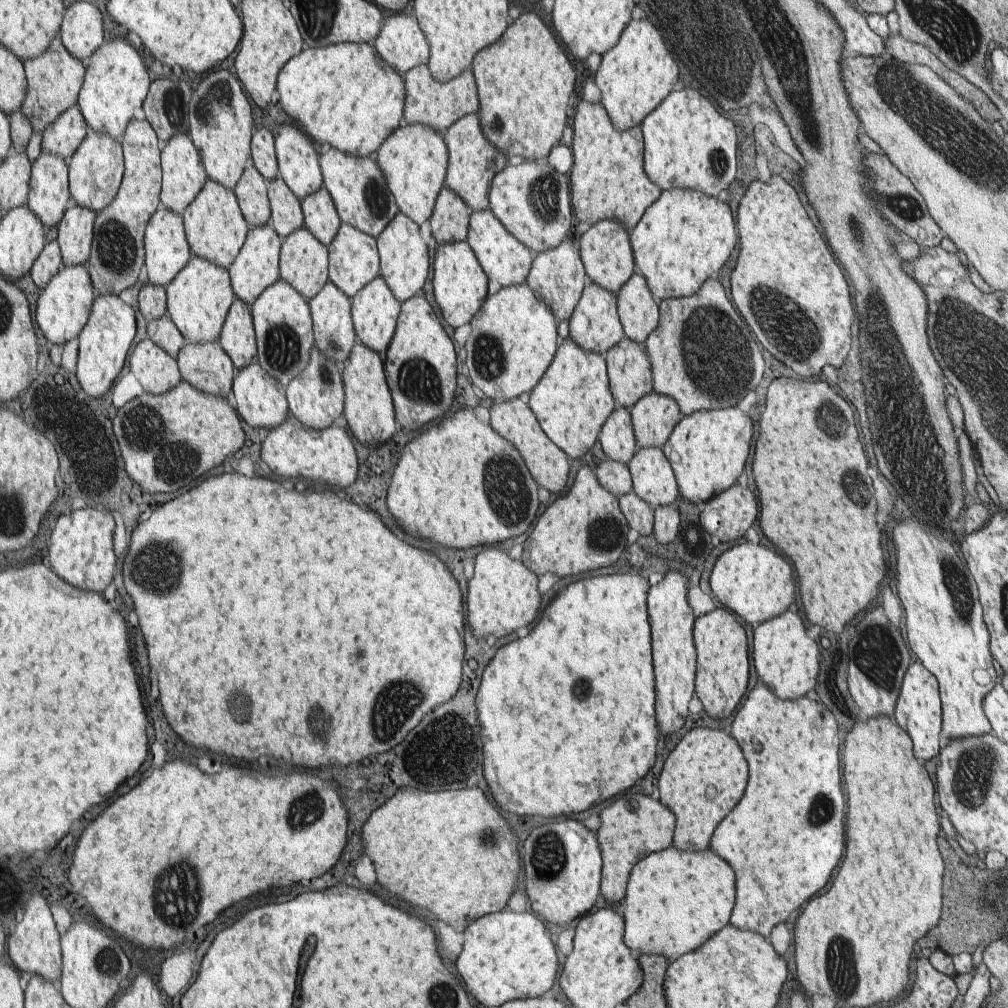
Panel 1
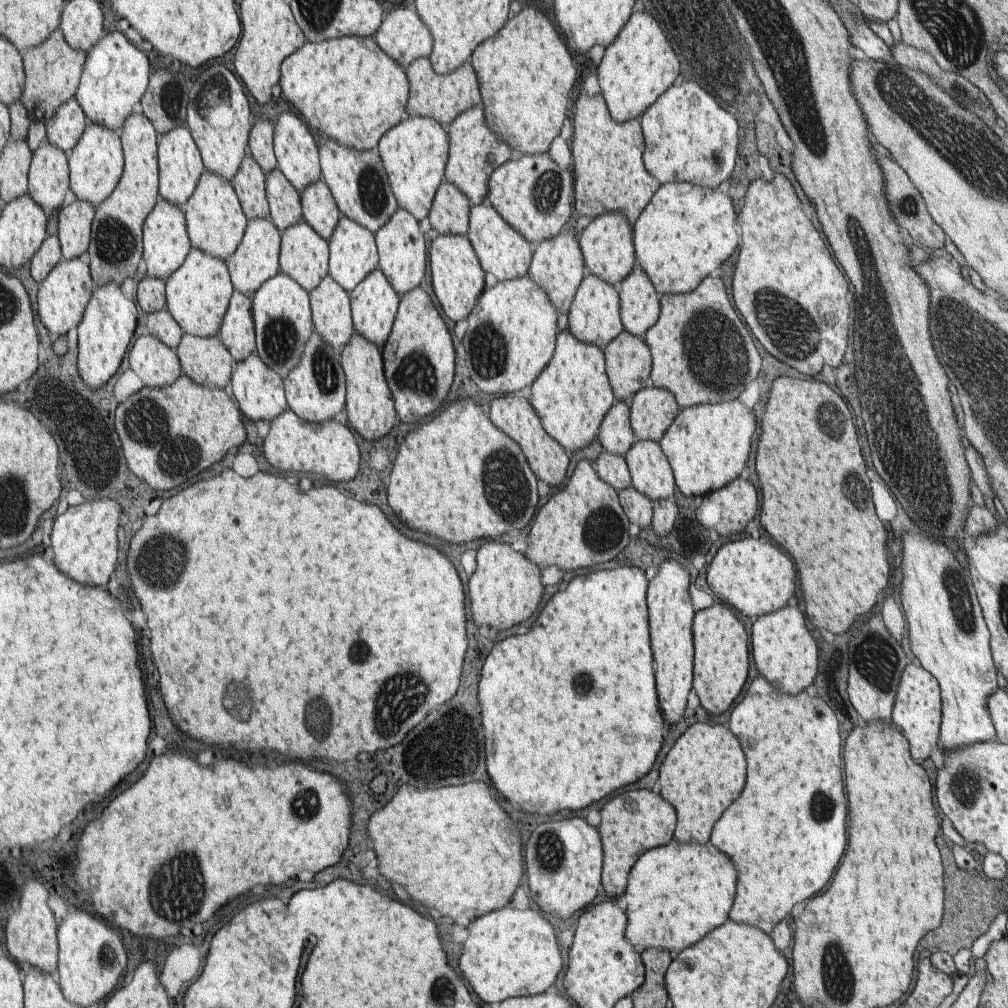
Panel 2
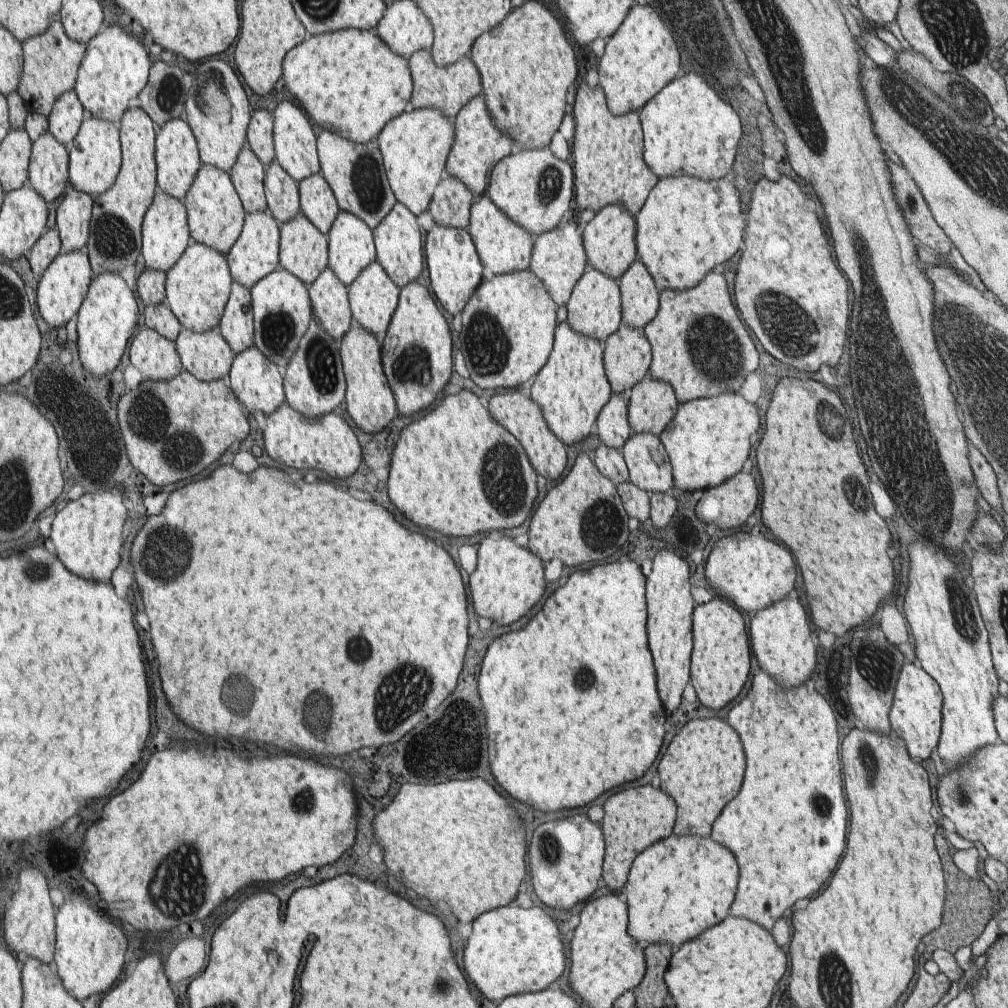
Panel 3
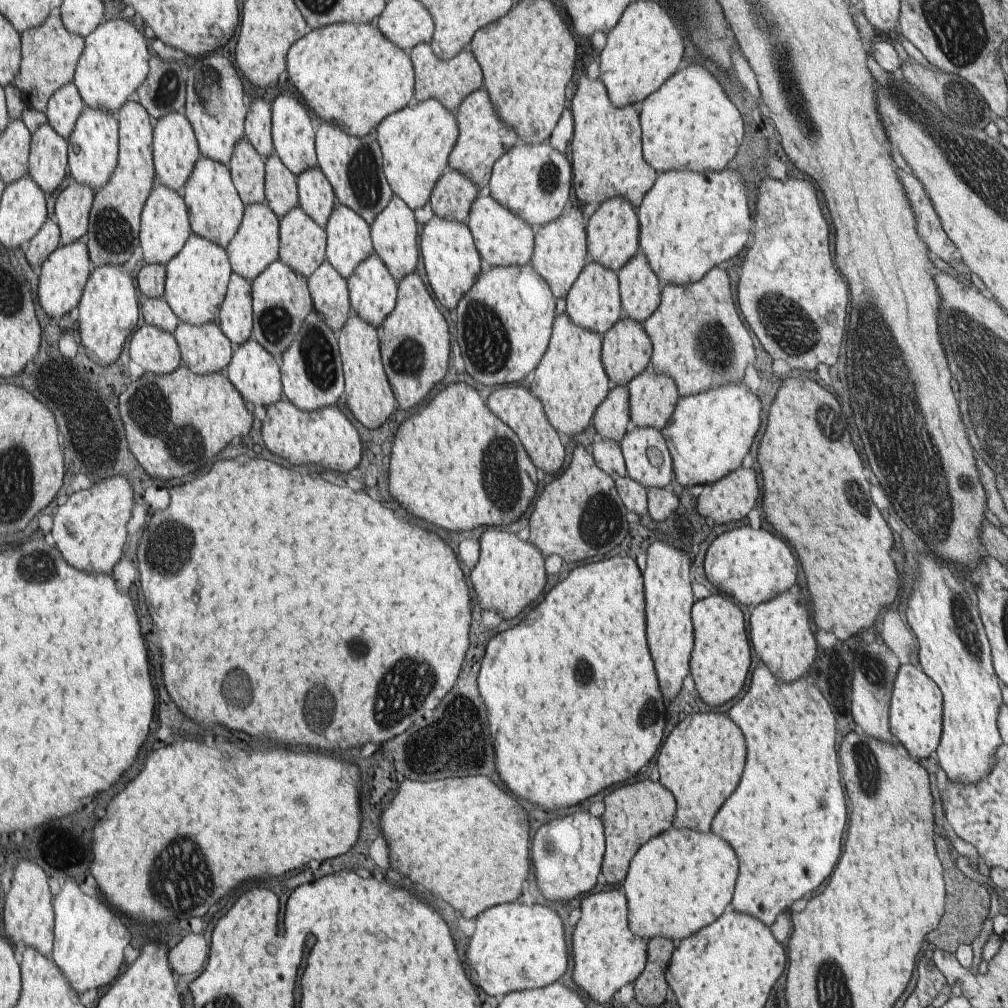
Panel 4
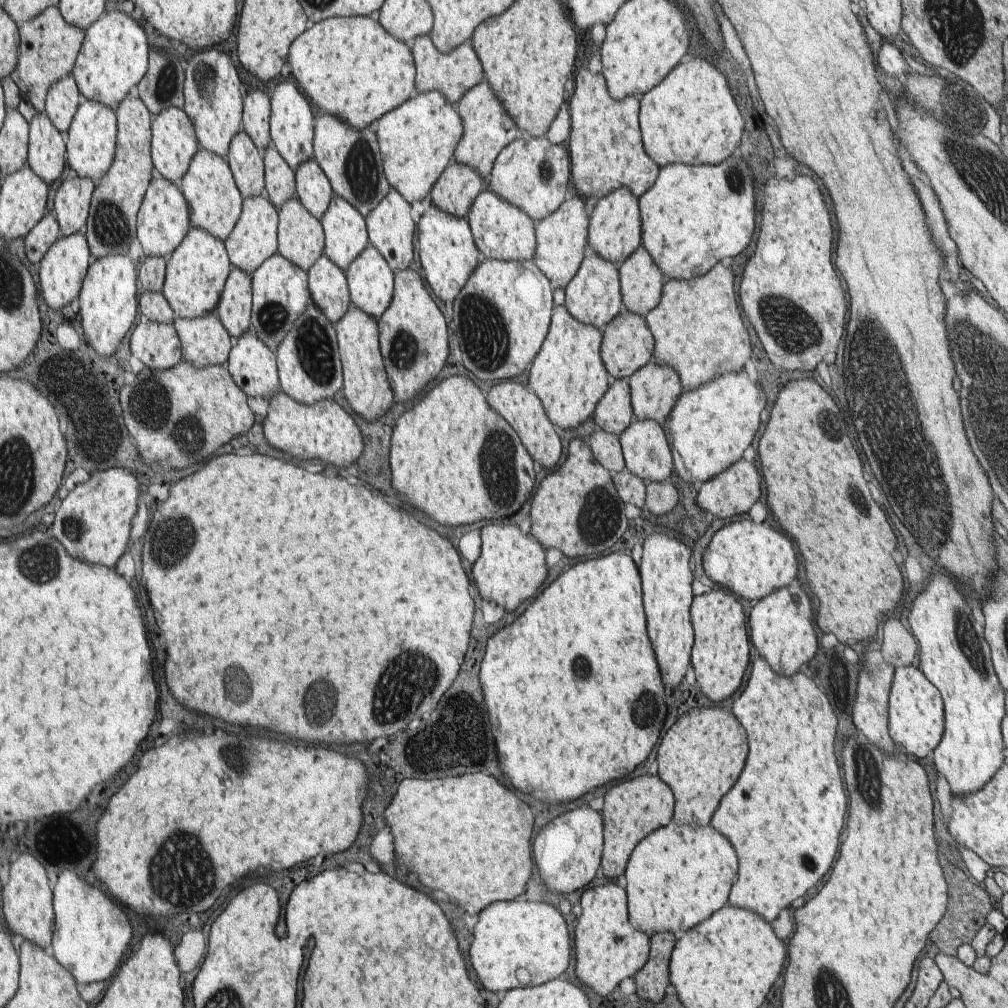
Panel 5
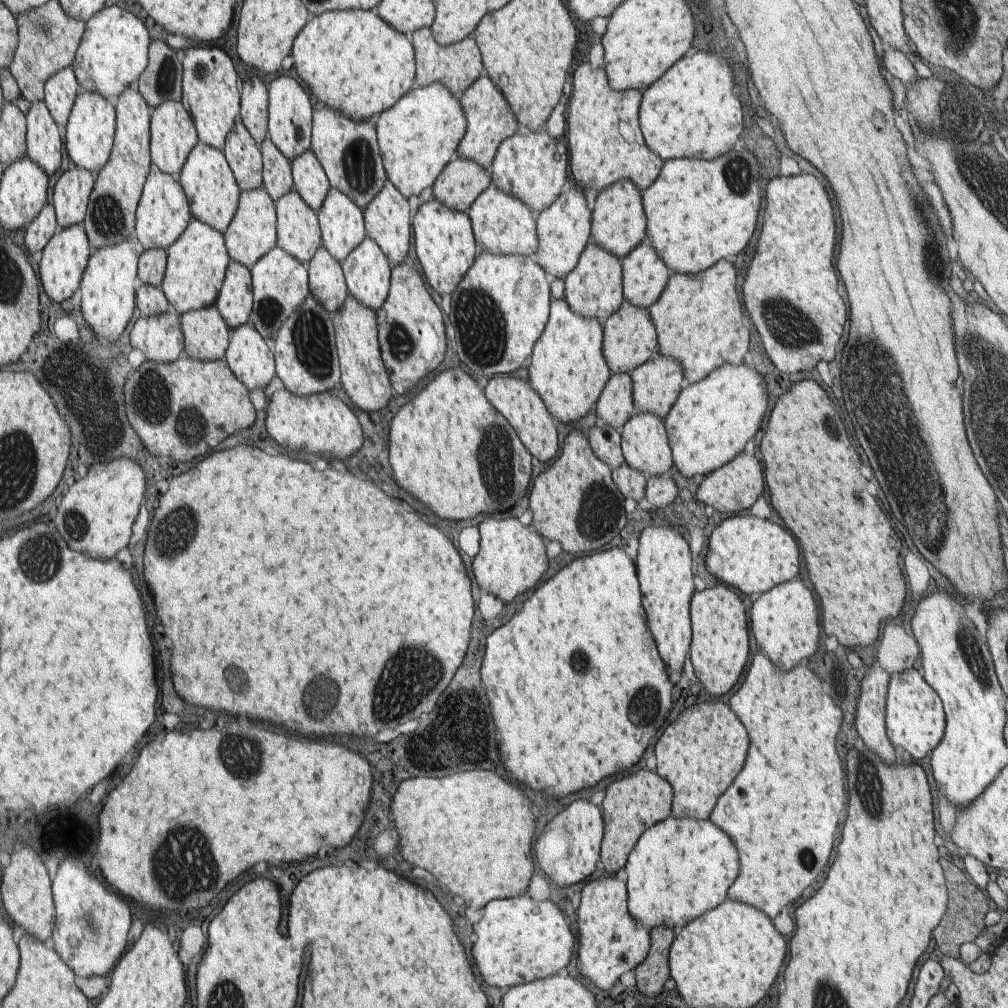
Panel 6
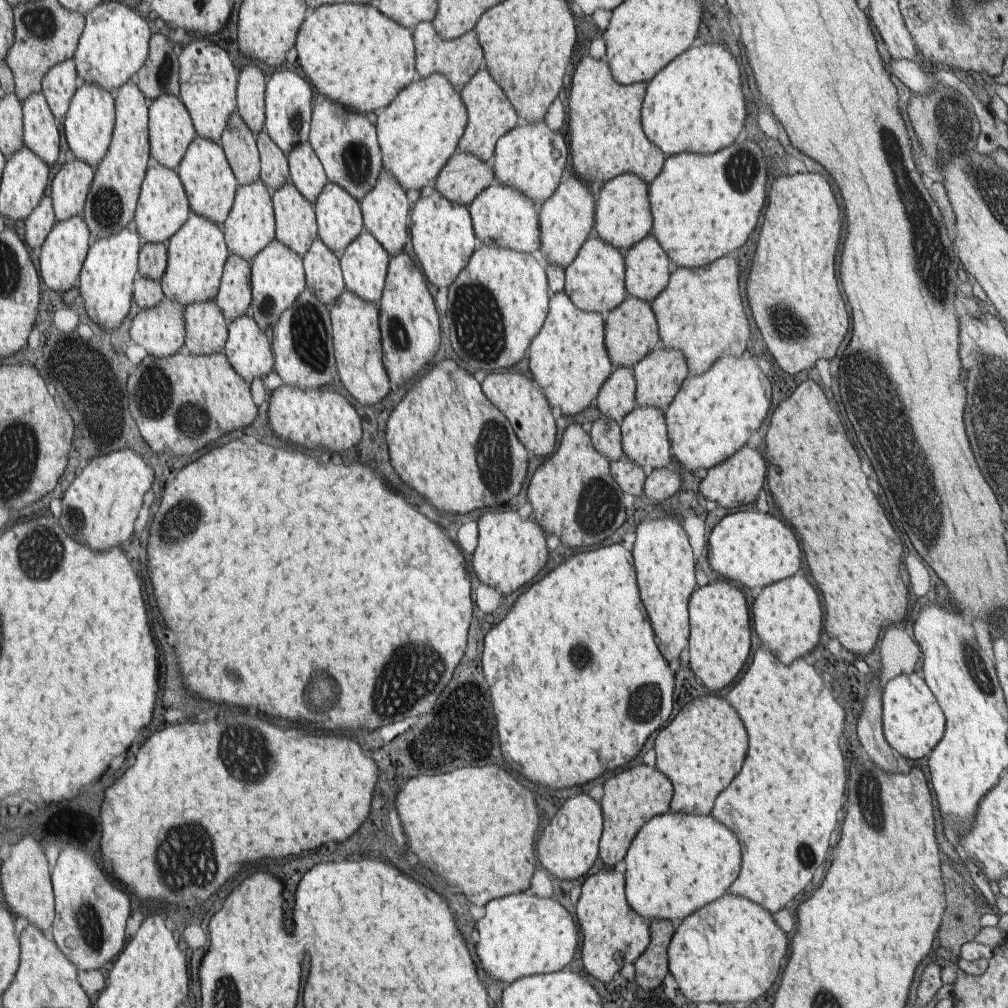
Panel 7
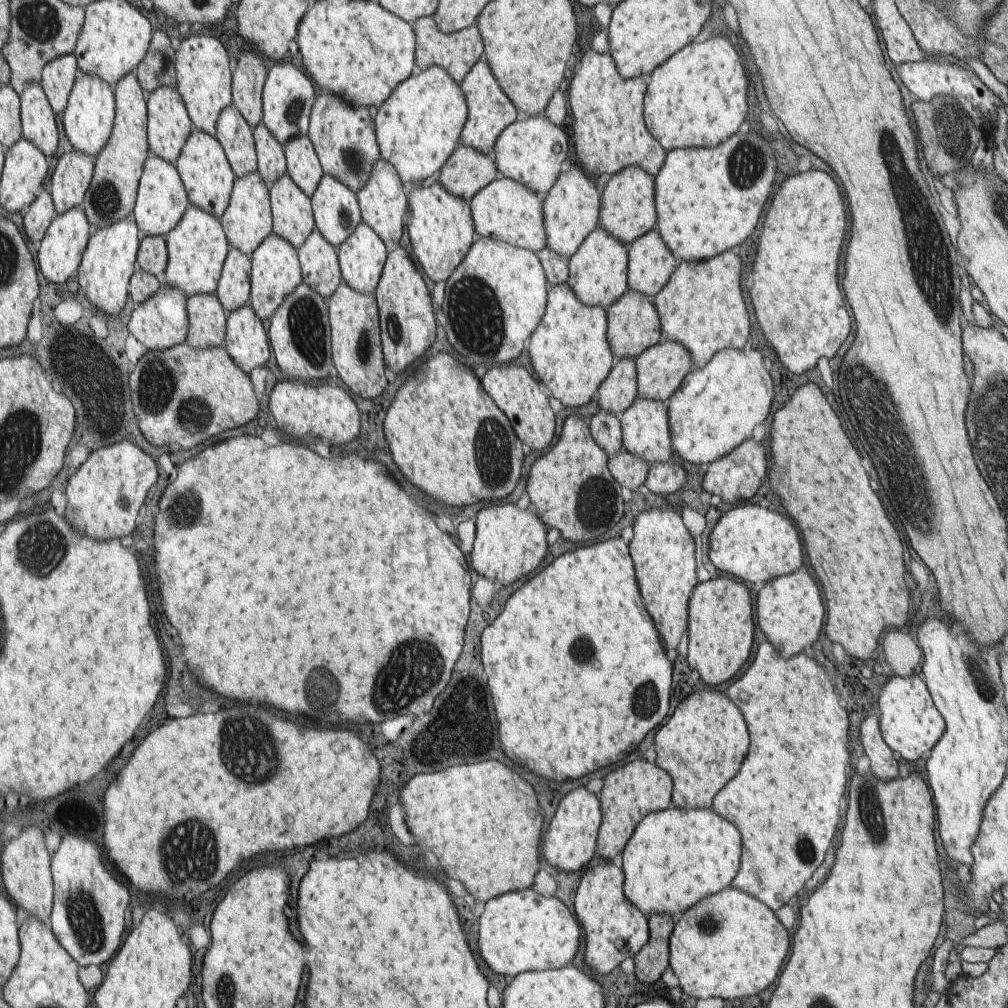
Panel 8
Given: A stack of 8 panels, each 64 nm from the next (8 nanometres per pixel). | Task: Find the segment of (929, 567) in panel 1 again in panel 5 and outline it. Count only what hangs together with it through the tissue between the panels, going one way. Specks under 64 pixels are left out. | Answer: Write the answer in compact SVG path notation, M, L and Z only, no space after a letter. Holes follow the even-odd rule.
M934 574L932 582L914 600L908 622L912 634L920 644L920 668L924 676L942 695L944 709L943 735L934 752L934 766L937 774L944 776L950 785L951 794L966 796L980 790L1004 762L1005 744L1000 726L1005 716L1004 690L995 673L991 648L986 642L985 630L976 622L972 606L944 574Z

